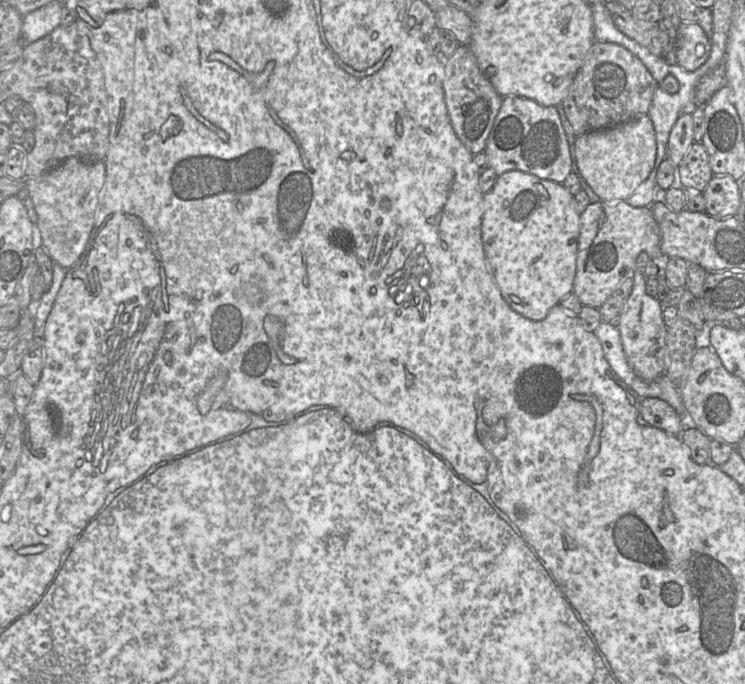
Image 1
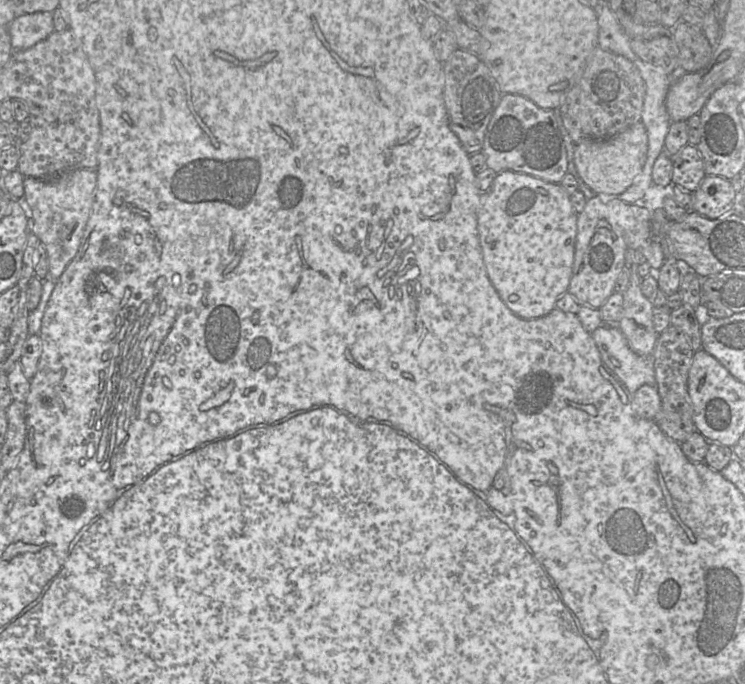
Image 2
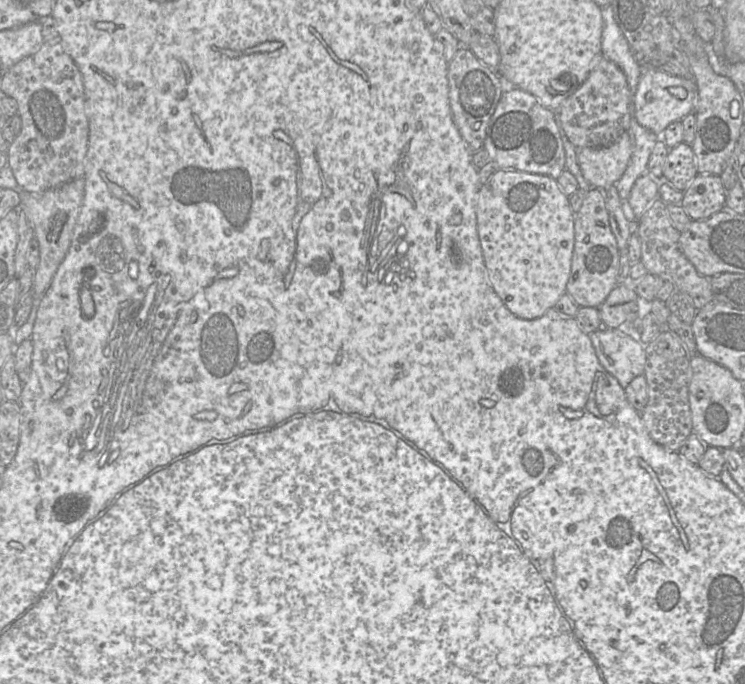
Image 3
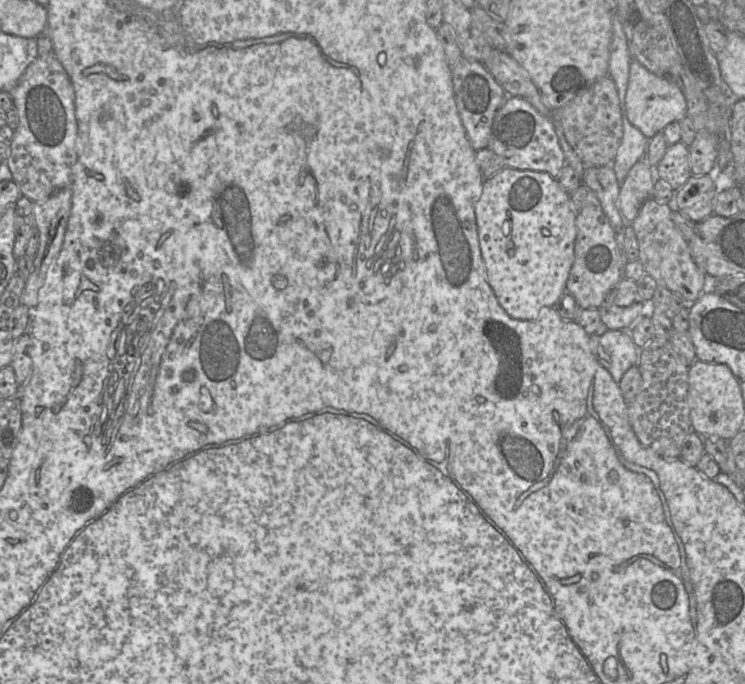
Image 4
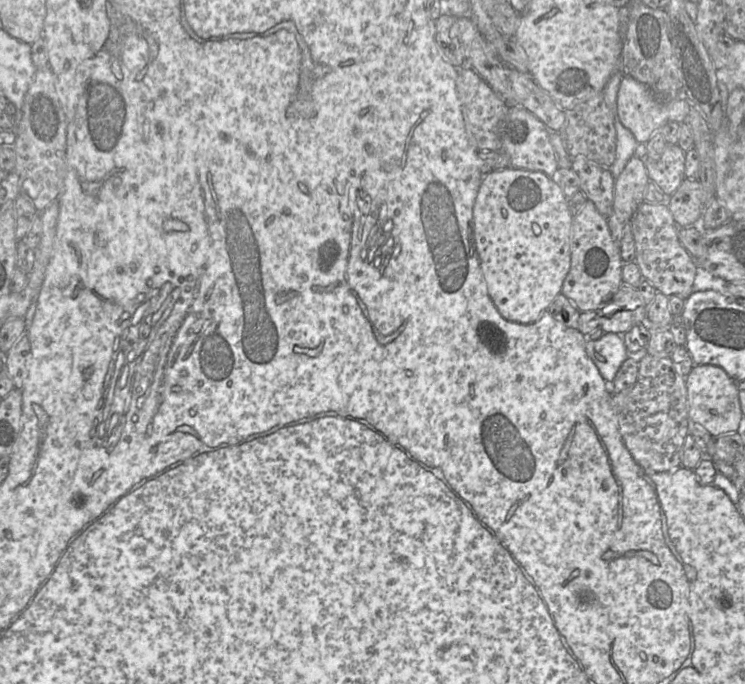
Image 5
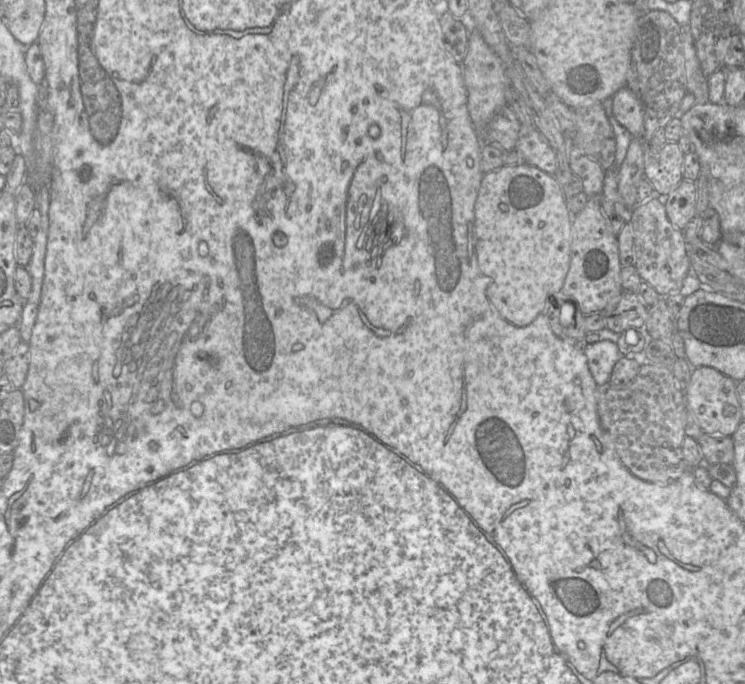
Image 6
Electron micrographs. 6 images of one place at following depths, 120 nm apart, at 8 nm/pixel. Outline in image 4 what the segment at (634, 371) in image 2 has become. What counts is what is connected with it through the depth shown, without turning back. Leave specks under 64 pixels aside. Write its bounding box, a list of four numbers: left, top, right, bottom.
[588,330,642,384]

